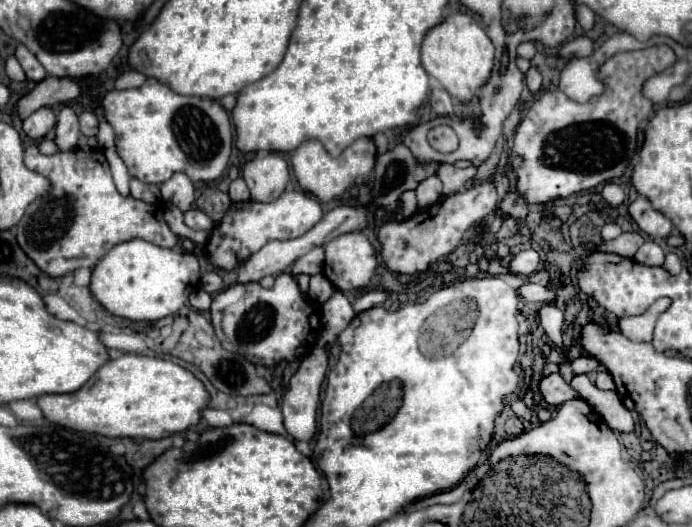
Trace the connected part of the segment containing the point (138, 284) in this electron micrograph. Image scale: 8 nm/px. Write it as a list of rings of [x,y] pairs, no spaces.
[[[134,238],[114,246],[94,268],[90,290],[112,314],[128,320],[160,320],[188,304],[188,284],[200,270],[192,252],[160,248],[148,240]]]

